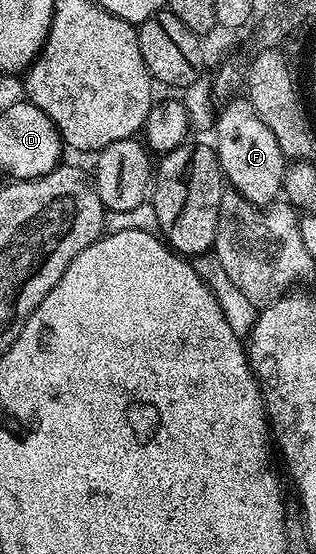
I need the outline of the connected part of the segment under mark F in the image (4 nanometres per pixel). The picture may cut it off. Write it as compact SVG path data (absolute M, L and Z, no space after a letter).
M245 96L227 102L218 111L213 127L214 146L224 179L232 189L245 196L255 206L271 205L282 193L287 159L269 126L257 116L257 108Z

